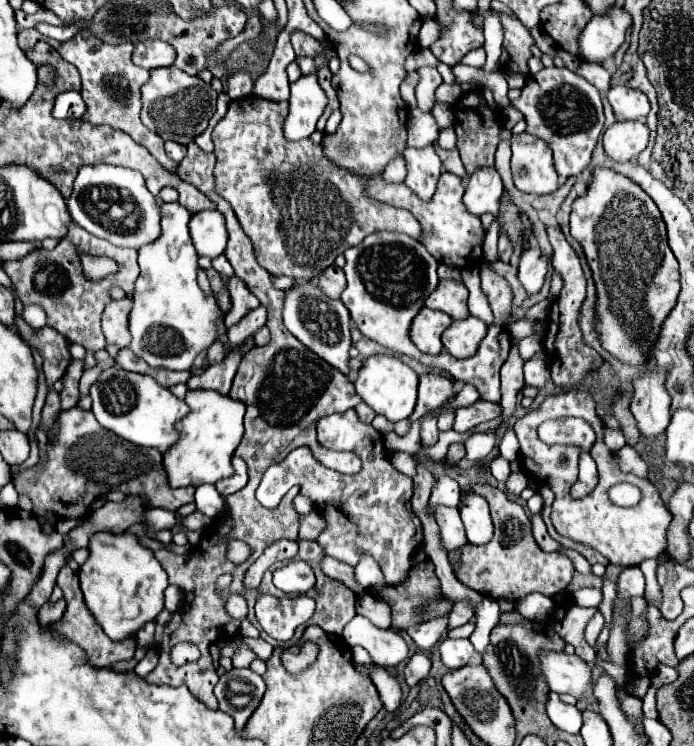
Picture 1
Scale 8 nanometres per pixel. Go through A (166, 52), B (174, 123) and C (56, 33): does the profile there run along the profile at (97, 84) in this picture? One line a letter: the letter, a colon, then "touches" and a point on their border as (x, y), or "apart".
A: touches (136, 63)
B: touches (141, 107)
C: touches (71, 37)

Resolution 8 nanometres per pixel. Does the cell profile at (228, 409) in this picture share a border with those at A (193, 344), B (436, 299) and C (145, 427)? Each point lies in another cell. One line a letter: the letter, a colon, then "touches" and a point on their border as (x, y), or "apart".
A: apart
B: apart
C: touches (176, 428)

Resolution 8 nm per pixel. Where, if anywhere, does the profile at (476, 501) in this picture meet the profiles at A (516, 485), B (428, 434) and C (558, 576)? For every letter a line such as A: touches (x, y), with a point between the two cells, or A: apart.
A: apart
B: apart
C: touches (489, 514)

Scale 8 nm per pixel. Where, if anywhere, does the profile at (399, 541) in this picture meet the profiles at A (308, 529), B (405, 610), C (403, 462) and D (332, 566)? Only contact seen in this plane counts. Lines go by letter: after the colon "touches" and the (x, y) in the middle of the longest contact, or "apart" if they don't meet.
A: touches (324, 521)
B: touches (402, 582)
C: touches (396, 467)
D: touches (338, 560)

